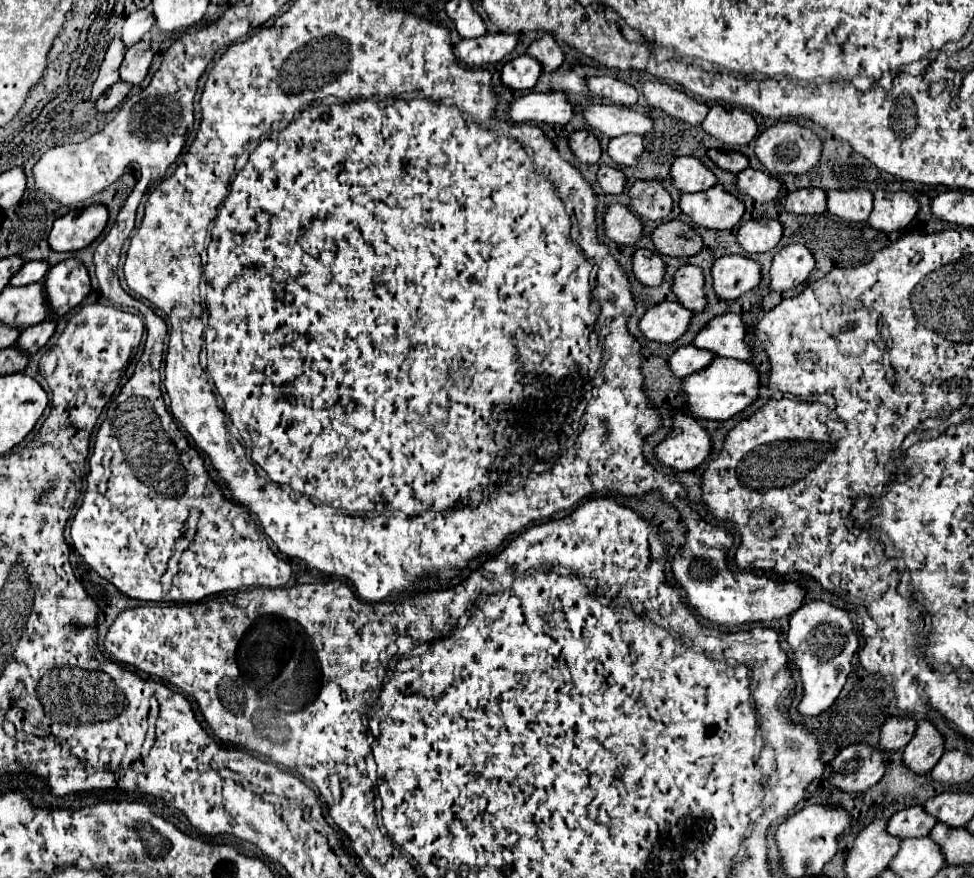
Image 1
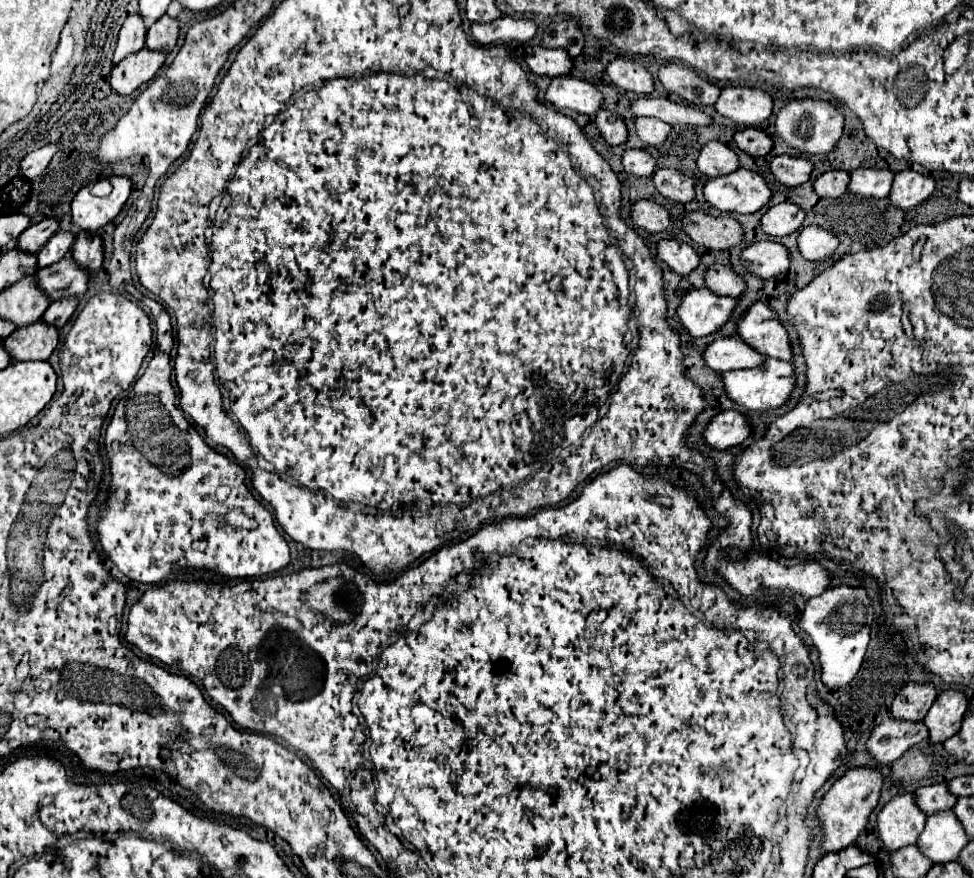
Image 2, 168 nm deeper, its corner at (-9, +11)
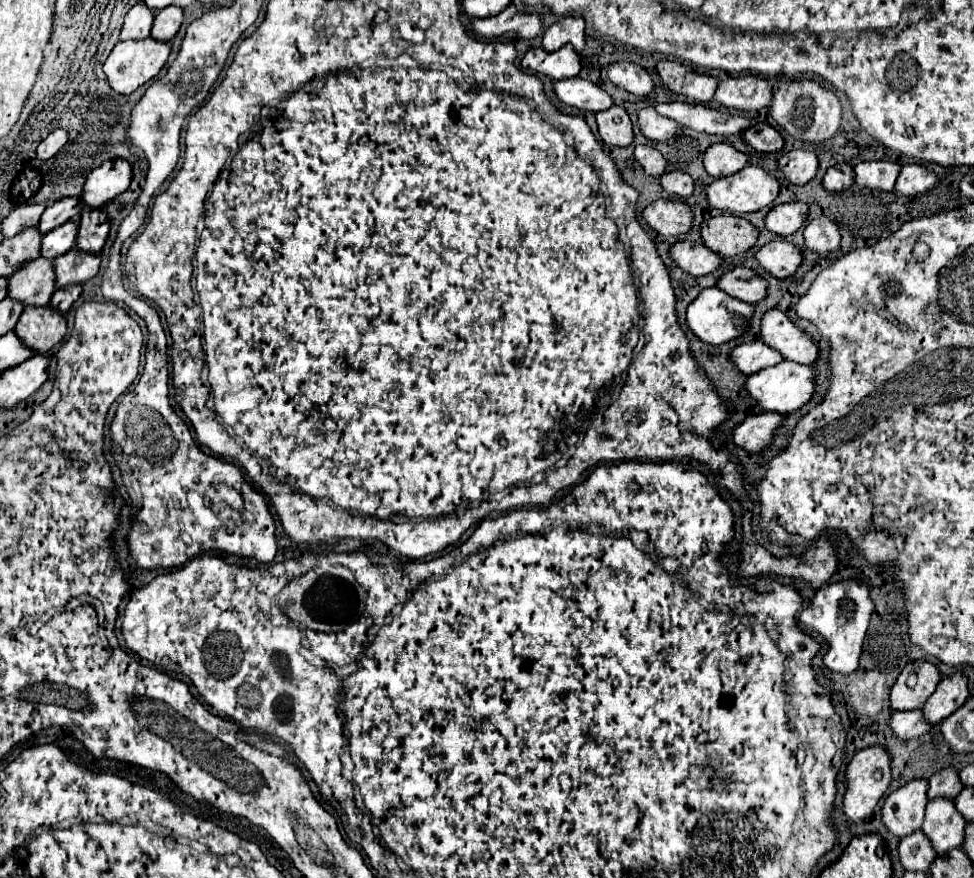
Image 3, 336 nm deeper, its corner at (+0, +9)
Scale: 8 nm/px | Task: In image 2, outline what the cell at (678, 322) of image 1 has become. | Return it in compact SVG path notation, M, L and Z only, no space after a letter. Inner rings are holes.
M698 288L682 296L676 320L690 336L700 338L716 332L728 320L734 306L734 298L716 296L708 288Z

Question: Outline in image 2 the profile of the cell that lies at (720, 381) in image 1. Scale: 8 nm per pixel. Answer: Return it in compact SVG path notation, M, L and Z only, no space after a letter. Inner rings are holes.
M768 358L760 366L746 368L746 370L730 370L730 372L724 372L720 378L722 378L728 398L734 404L738 404L740 408L744 408L744 410L772 410L772 408L782 406L788 400L788 396L794 388L794 366L790 362L778 360L778 358Z

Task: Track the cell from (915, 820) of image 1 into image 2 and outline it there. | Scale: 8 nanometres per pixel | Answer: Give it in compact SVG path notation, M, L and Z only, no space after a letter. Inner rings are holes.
M932 784L926 788L918 788L914 792L914 800L918 804L918 808L930 816L942 810L952 810L956 804L956 796L950 796L950 792L946 792L946 784Z

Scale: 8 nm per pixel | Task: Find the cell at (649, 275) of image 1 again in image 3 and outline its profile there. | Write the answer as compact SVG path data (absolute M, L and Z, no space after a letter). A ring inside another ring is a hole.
M677 242L671 248L671 256L679 264L679 268L693 276L711 274L723 264L723 258L703 242Z

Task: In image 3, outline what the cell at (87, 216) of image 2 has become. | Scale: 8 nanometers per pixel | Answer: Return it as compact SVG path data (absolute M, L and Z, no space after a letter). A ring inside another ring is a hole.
M113 158L109 162L103 162L89 174L81 200L89 208L103 208L109 198L115 198L129 188L131 178L131 164L125 158Z

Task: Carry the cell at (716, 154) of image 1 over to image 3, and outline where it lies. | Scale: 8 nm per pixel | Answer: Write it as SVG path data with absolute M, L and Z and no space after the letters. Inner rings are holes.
M757 122L749 130L743 132L747 144L751 144L759 152L779 152L783 148L783 138L781 134L769 126L767 122Z

